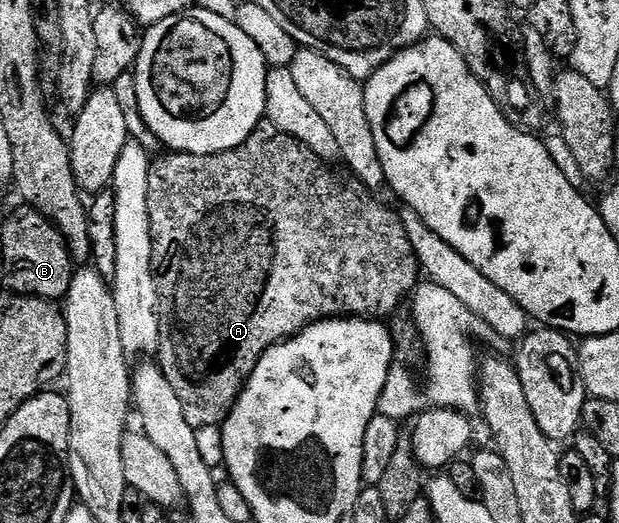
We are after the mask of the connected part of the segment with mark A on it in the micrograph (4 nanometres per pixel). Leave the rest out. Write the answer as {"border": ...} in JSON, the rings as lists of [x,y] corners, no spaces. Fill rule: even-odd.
{"border":[[[266,124],[266,125],[263,125],[263,126],[262,126],[262,127],[261,127],[261,128],[259,128],[259,129],[256,129],[256,130],[254,130],[254,131],[253,131],[253,132],[252,132],[252,136],[248,136],[248,140],[244,140],[244,144],[240,144],[240,145],[239,145],[239,146],[237,146],[237,147],[236,147],[236,149],[235,149],[235,150],[228,150],[228,151],[226,151],[226,153],[225,153],[225,154],[220,154],[220,155],[217,155],[217,154],[184,154],[184,153],[181,153],[181,152],[170,152],[170,153],[167,153],[167,155],[168,155],[168,156],[167,156],[167,158],[162,158],[162,157],[163,157],[163,156],[158,156],[158,157],[155,157],[155,158],[154,158],[154,159],[153,159],[153,162],[152,162],[152,165],[151,165],[151,167],[150,167],[150,175],[149,175],[149,176],[148,176],[148,212],[149,212],[149,213],[150,213],[150,231],[151,231],[151,232],[152,232],[152,272],[153,272],[153,273],[154,273],[154,283],[155,283],[155,284],[156,284],[156,292],[157,292],[157,293],[158,293],[158,319],[159,319],[159,320],[160,320],[160,324],[161,324],[161,325],[162,325],[162,326],[163,326],[163,327],[164,327],[164,328],[167,328],[167,330],[166,330],[166,331],[163,331],[163,334],[162,334],[162,342],[163,342],[163,343],[165,343],[165,345],[167,345],[167,344],[168,344],[168,345],[170,345],[170,351],[168,351],[168,352],[167,352],[167,354],[166,354],[166,355],[164,355],[164,354],[165,354],[165,353],[163,353],[163,354],[162,354],[162,355],[161,355],[161,358],[162,358],[162,357],[163,357],[163,358],[162,358],[162,359],[161,359],[161,358],[160,358],[160,365],[161,365],[161,367],[162,367],[162,370],[163,370],[163,371],[164,371],[164,372],[165,372],[165,373],[166,373],[166,379],[167,379],[167,380],[168,380],[168,384],[172,384],[172,388],[173,388],[173,389],[174,389],[174,391],[175,391],[175,392],[176,392],[176,396],[180,396],[180,404],[181,404],[181,405],[182,405],[182,407],[183,407],[183,408],[184,408],[184,420],[188,420],[188,424],[189,424],[189,425],[190,425],[190,426],[191,426],[191,428],[192,428],[192,429],[193,429],[193,430],[195,430],[195,431],[196,431],[196,430],[199,430],[199,429],[200,429],[200,428],[208,428],[208,427],[209,427],[209,426],[216,426],[216,427],[221,427],[221,425],[222,425],[222,423],[223,423],[223,422],[225,422],[225,421],[226,421],[226,416],[227,416],[227,413],[228,413],[228,412],[229,412],[229,411],[230,411],[230,409],[232,409],[232,407],[234,407],[234,404],[235,404],[235,402],[237,402],[237,400],[238,400],[238,396],[239,396],[239,394],[241,394],[241,392],[242,392],[242,387],[243,387],[243,386],[245,386],[245,384],[246,384],[246,382],[247,382],[247,381],[248,381],[248,379],[249,379],[249,378],[250,378],[250,377],[251,377],[251,376],[252,376],[252,372],[253,372],[253,371],[254,371],[254,369],[255,369],[255,368],[256,368],[256,364],[257,364],[257,363],[258,363],[258,361],[260,361],[260,359],[262,359],[262,357],[263,357],[263,356],[264,356],[264,352],[268,352],[268,351],[269,351],[269,350],[270,350],[270,349],[271,349],[271,348],[272,348],[272,347],[274,347],[274,346],[277,346],[277,345],[278,345],[278,343],[279,343],[279,342],[284,342],[284,341],[286,341],[286,339],[287,339],[287,338],[292,338],[292,337],[294,337],[294,335],[296,335],[296,334],[299,334],[299,332],[300,332],[300,331],[302,331],[302,330],[306,330],[306,329],[307,329],[307,328],[308,328],[308,327],[309,327],[309,326],[311,326],[311,325],[313,325],[313,323],[314,323],[314,322],[321,322],[321,321],[323,321],[323,320],[325,320],[325,319],[328,319],[328,318],[341,318],[341,317],[343,317],[343,316],[353,316],[353,317],[355,317],[355,318],[365,318],[365,319],[367,319],[367,320],[386,320],[386,319],[389,319],[389,317],[388,317],[388,316],[389,316],[389,314],[392,314],[392,313],[394,313],[394,312],[395,312],[395,311],[396,311],[396,310],[397,310],[397,308],[398,308],[398,305],[400,305],[400,304],[401,304],[401,302],[402,302],[402,301],[404,301],[404,300],[405,300],[405,298],[406,298],[406,301],[407,301],[407,299],[409,299],[409,298],[410,298],[410,297],[411,297],[411,295],[413,295],[413,293],[414,293],[414,291],[415,291],[415,290],[417,290],[417,289],[418,289],[418,287],[419,287],[419,285],[420,285],[420,267],[419,267],[419,265],[418,265],[418,257],[417,257],[417,256],[416,256],[416,252],[415,252],[415,251],[414,251],[414,249],[413,249],[413,248],[412,248],[412,240],[408,240],[408,232],[404,232],[404,224],[403,224],[403,223],[402,223],[402,216],[401,216],[401,213],[399,213],[399,211],[398,211],[398,210],[397,210],[397,209],[396,209],[396,210],[395,210],[395,211],[394,211],[394,210],[389,210],[389,208],[388,208],[388,207],[386,207],[386,206],[385,206],[385,204],[384,204],[384,203],[382,203],[382,202],[381,202],[381,200],[380,200],[380,199],[378,199],[378,196],[375,196],[375,195],[374,195],[374,194],[373,194],[373,193],[371,193],[371,191],[369,191],[369,190],[367,190],[367,189],[366,189],[366,187],[365,187],[365,186],[363,186],[363,185],[361,185],[361,184],[359,184],[359,183],[358,183],[358,182],[357,182],[357,181],[354,181],[354,180],[349,180],[349,181],[350,181],[350,182],[337,182],[337,180],[336,180],[336,179],[334,179],[334,178],[333,178],[333,176],[332,176],[332,175],[330,175],[330,169],[331,169],[331,167],[330,167],[330,166],[329,166],[329,165],[327,165],[327,163],[325,163],[325,162],[323,162],[323,161],[322,161],[322,159],[321,159],[321,158],[318,158],[318,157],[317,157],[317,156],[315,156],[315,155],[314,155],[314,154],[313,154],[313,153],[312,153],[312,152],[311,152],[311,151],[310,151],[310,150],[309,150],[309,148],[308,148],[308,147],[306,147],[306,146],[298,146],[298,147],[297,147],[297,149],[295,149],[295,146],[296,146],[296,143],[295,143],[295,141],[294,141],[294,139],[292,139],[292,138],[290,138],[290,137],[289,137],[289,136],[288,136],[288,135],[287,135],[287,134],[280,134],[280,133],[278,133],[278,131],[277,131],[277,130],[275,130],[275,129],[274,129],[274,127],[273,127],[273,126],[271,126],[271,125],[269,125],[269,124]],[[292,148],[293,148],[293,149],[295,149],[295,151],[296,151],[296,152],[295,152],[295,154],[294,154],[294,158],[295,158],[295,162],[294,162],[294,166],[274,166],[274,161],[276,161],[276,160],[277,160],[277,158],[278,158],[278,154],[286,154],[286,153],[288,153],[288,152],[289,152],[289,150],[290,150],[290,149],[292,149]]]}

